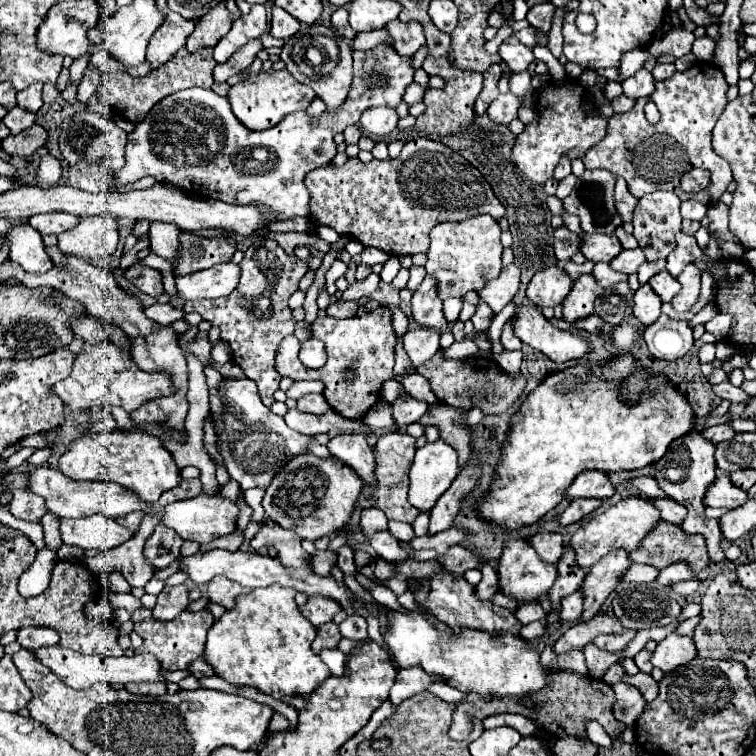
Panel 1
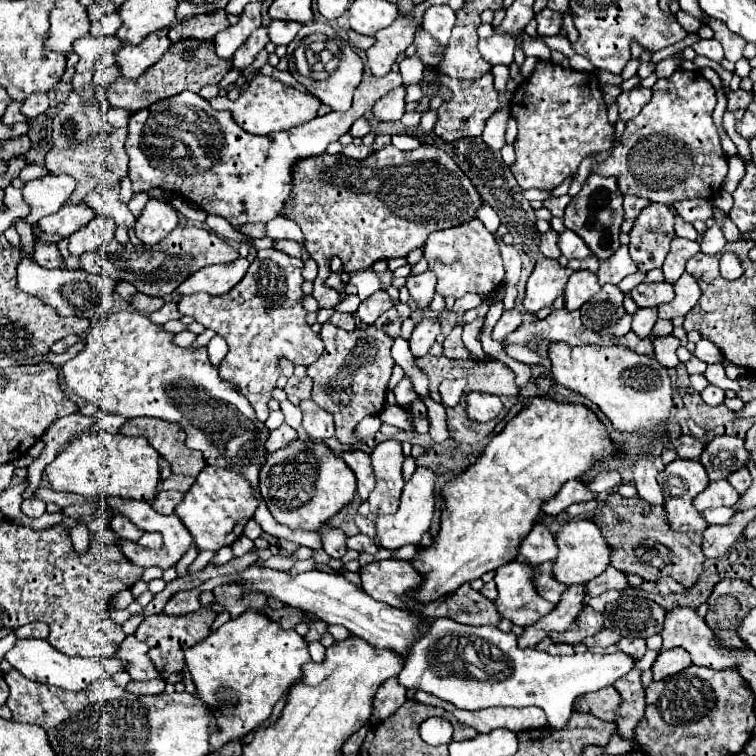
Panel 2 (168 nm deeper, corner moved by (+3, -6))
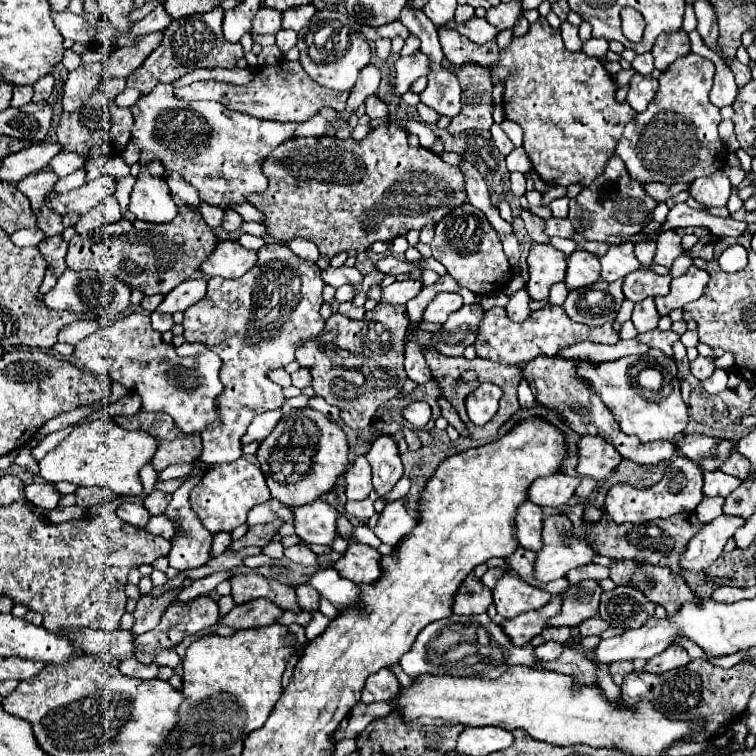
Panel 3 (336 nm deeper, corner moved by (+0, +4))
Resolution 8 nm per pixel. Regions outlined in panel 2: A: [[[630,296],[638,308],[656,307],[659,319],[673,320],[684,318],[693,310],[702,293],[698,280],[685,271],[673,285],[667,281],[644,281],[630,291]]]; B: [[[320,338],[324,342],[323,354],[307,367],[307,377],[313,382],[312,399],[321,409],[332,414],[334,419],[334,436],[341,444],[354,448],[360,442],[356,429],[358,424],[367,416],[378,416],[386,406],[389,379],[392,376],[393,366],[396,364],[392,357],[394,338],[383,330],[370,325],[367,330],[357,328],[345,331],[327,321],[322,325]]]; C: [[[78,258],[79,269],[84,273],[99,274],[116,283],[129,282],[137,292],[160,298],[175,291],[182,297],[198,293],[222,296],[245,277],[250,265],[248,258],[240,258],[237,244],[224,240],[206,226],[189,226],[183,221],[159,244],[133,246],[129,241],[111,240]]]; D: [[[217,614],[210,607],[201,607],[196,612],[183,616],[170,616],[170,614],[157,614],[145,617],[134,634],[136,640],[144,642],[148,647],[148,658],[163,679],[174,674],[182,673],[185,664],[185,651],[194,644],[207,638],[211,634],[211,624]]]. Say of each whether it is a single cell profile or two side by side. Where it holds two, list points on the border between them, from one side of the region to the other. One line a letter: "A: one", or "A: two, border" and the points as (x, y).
A: two, border (673, 285), (674, 295), (671, 299), (668, 302), (655, 306)
B: one
C: two, border (239, 258), (237, 257), (226, 263), (206, 265), (197, 269), (177, 287), (176, 291)
D: one

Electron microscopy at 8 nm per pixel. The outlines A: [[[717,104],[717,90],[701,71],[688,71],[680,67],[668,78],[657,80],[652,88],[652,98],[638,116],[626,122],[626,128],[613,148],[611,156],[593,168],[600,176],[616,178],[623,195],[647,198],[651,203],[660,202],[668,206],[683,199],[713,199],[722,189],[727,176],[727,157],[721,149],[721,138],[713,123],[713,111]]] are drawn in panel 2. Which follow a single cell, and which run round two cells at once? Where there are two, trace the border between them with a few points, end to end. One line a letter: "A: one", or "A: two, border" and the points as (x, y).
A: one

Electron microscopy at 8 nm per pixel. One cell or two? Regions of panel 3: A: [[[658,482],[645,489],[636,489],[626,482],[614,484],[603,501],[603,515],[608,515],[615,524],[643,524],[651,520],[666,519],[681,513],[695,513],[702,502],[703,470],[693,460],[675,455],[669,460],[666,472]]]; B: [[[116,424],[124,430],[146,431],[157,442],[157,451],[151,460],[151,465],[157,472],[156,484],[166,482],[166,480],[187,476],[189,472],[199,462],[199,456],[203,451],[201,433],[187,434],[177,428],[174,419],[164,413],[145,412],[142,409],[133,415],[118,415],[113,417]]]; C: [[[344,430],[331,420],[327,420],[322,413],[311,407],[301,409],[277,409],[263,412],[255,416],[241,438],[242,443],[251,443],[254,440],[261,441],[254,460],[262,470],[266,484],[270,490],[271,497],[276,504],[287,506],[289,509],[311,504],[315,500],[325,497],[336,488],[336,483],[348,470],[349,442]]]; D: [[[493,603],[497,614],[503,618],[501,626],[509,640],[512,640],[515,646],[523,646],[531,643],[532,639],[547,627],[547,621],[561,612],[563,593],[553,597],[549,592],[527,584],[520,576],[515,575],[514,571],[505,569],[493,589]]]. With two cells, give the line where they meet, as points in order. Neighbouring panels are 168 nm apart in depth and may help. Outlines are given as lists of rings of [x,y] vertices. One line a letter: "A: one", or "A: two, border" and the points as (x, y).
A: one
B: two, border (195, 464), (173, 463), (157, 472)
C: two, border (284, 409), (281, 418), (261, 441)
D: two, border (552, 596), (545, 604), (536, 609), (524, 611), (511, 618), (503, 619)

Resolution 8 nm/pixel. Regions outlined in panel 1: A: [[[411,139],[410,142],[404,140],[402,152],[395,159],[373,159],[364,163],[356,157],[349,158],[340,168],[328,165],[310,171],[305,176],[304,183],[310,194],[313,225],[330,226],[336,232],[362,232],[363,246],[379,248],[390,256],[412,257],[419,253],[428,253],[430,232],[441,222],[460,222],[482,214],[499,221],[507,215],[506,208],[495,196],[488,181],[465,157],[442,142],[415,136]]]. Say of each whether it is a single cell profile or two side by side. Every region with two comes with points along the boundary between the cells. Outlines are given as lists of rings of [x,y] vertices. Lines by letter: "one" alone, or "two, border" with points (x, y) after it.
A: one

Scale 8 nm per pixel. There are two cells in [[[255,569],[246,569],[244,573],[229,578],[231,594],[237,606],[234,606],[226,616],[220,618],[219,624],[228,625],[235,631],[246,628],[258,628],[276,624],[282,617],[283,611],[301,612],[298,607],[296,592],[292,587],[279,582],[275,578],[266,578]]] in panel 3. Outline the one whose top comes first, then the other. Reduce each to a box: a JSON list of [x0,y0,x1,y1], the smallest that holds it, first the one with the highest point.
[[229,569,301,612],[219,599,282,631]]

